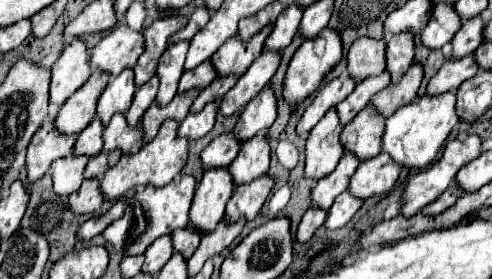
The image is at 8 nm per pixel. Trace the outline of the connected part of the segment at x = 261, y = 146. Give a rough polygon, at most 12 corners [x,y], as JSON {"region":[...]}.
{"region":[[268,137],[242,143],[230,163],[234,183],[250,183],[270,165]]}

